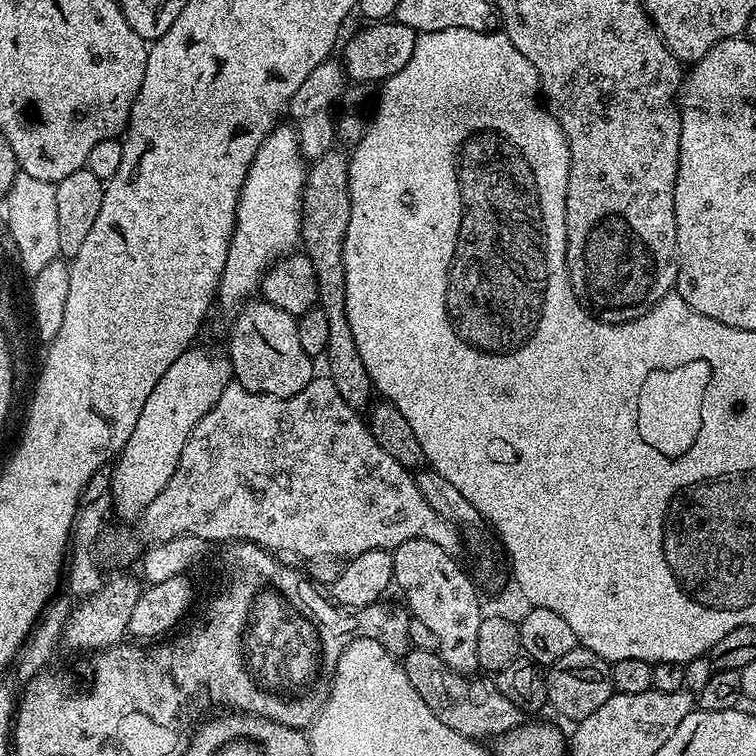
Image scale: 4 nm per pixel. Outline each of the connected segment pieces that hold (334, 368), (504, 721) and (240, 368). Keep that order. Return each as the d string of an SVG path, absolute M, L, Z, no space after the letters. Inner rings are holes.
M339 147L328 149L322 158L311 161L304 181L304 207L302 209L302 251L314 266L318 278L318 306L330 318L330 342L326 353L327 375L338 386L338 394L346 398L350 407L364 410L374 396L372 379L358 354L350 322L346 318L346 270L342 250L346 226L350 226L350 190L348 189L349 153L339 152ZM369 399L369 400L368 400ZM365 407L365 408L364 408Z
M412 648L403 657L402 663L406 678L410 678L410 686L414 686L422 702L434 710L434 718L450 726L450 730L467 736L469 740L480 742L485 739L483 736L495 738L522 723L520 708L514 706L514 702L510 702L510 698L506 698L506 694L502 694L502 690L491 679L478 681L476 696L472 696L472 684L468 681L471 679L465 673L450 670L450 666L446 666L446 662L436 652Z
M263 298L249 299L239 305L236 314L226 349L235 383L246 386L251 392L278 398L290 398L301 392L314 378L314 360L298 343L297 317L278 310Z

